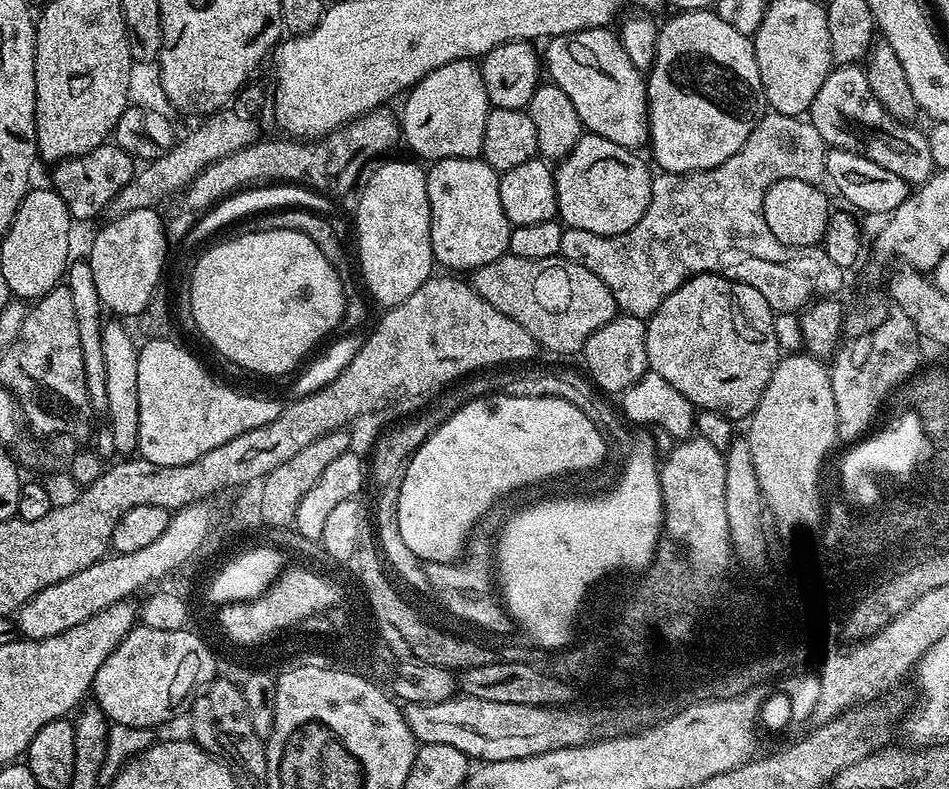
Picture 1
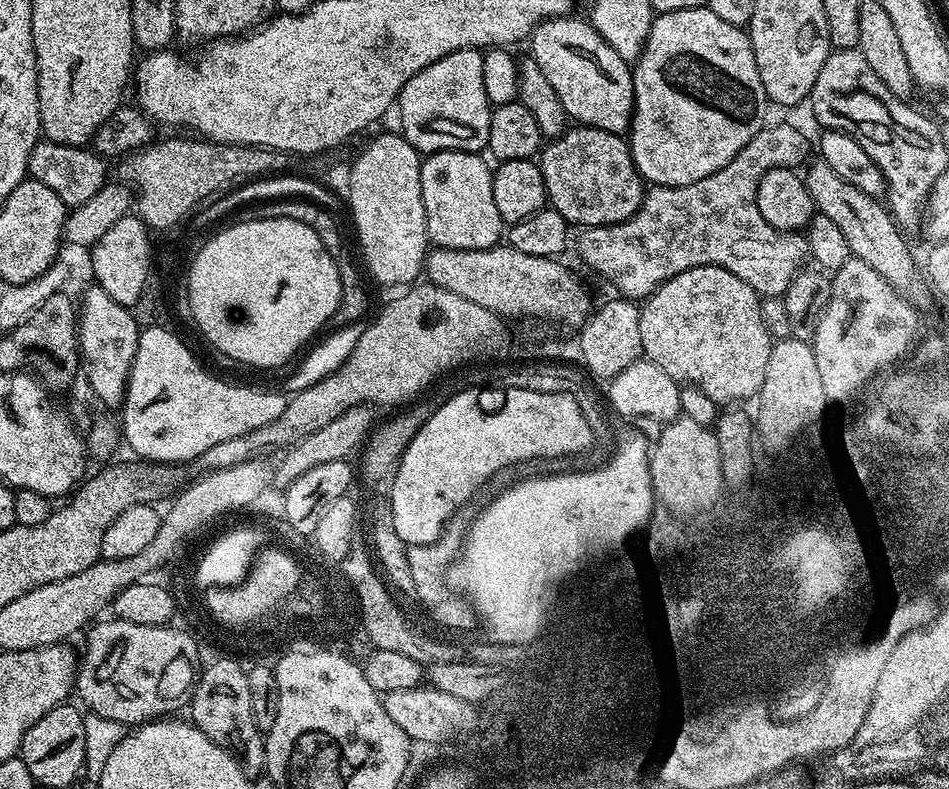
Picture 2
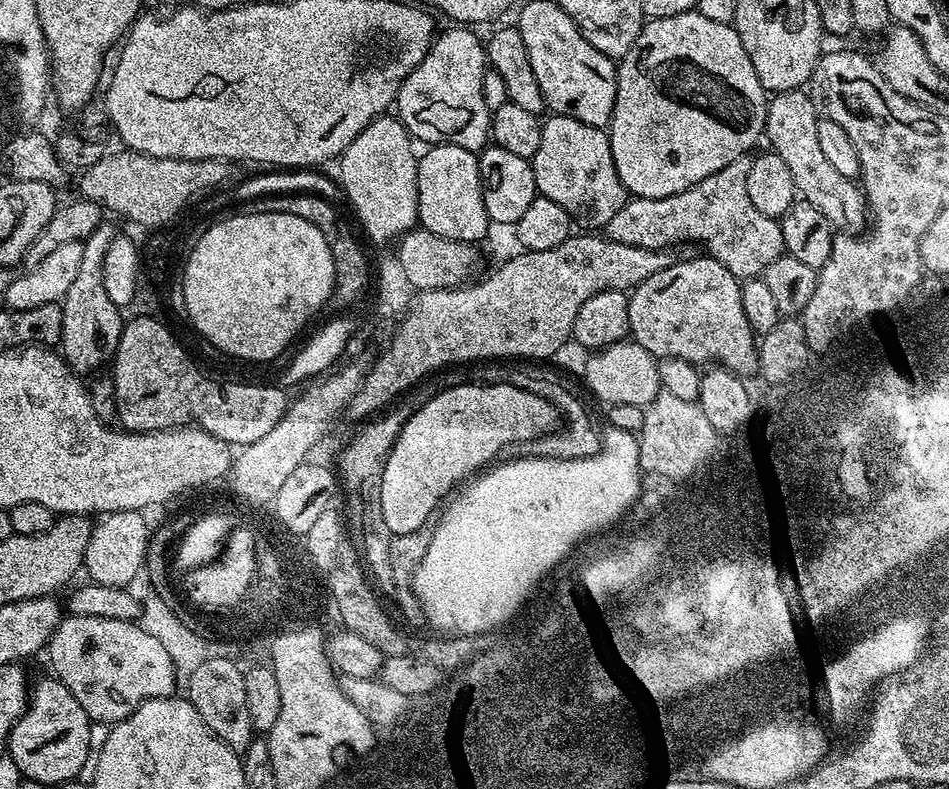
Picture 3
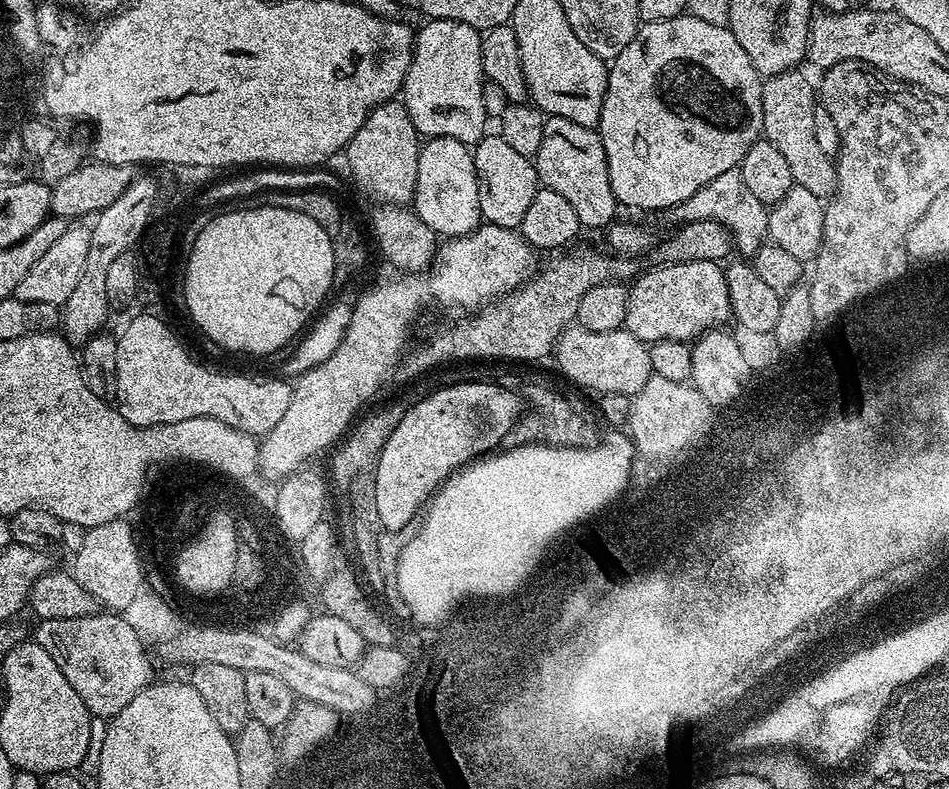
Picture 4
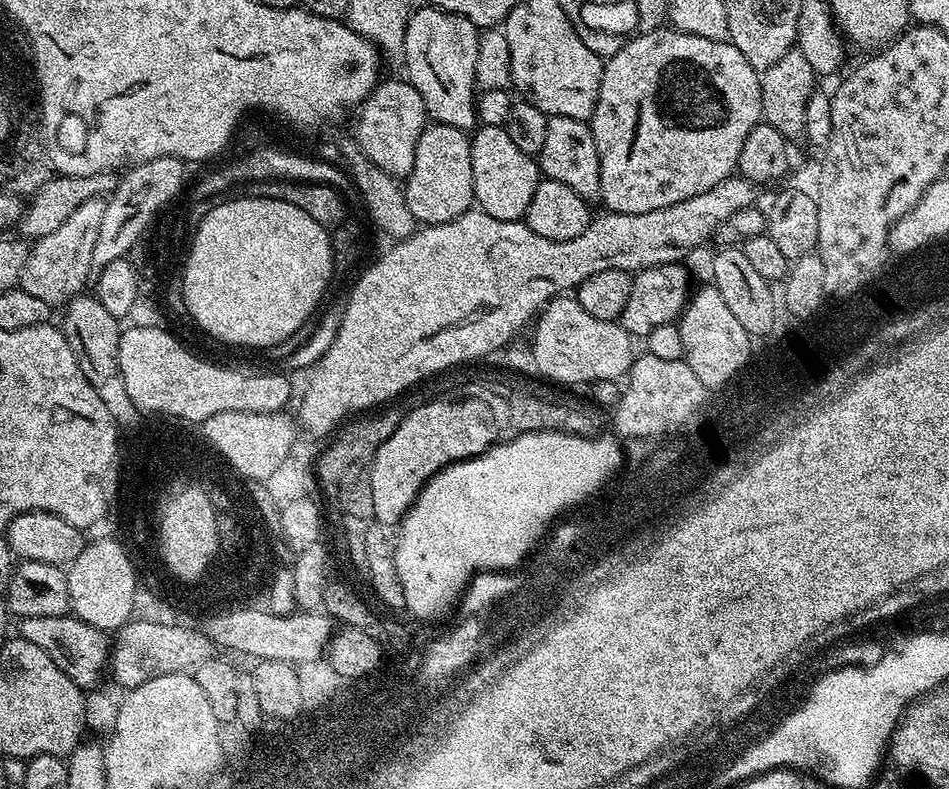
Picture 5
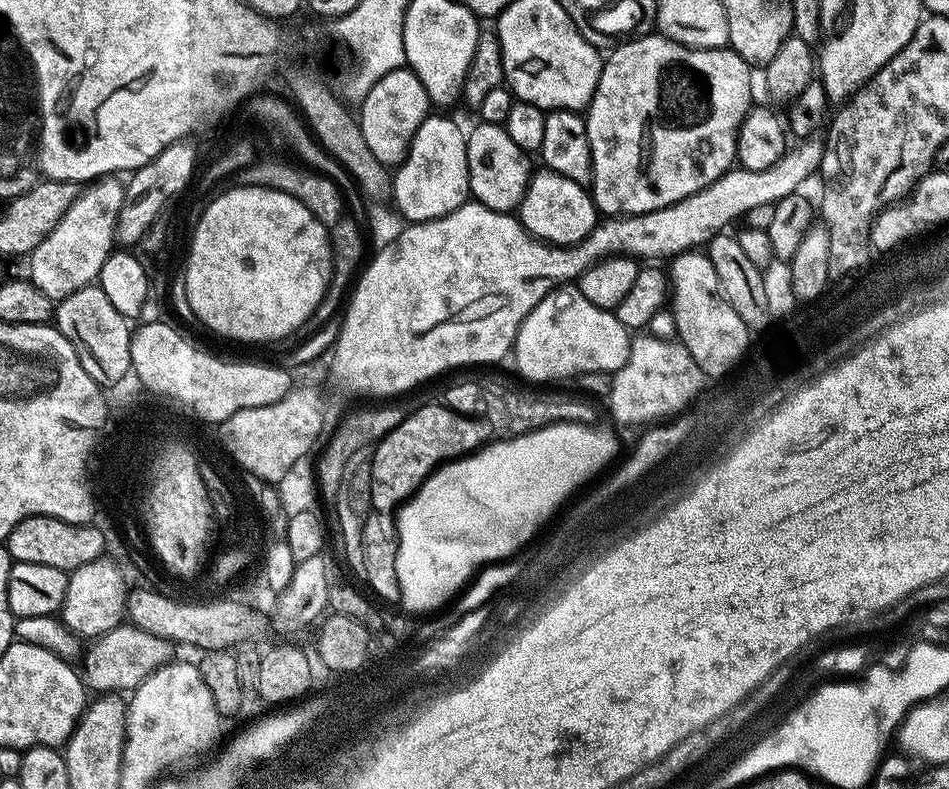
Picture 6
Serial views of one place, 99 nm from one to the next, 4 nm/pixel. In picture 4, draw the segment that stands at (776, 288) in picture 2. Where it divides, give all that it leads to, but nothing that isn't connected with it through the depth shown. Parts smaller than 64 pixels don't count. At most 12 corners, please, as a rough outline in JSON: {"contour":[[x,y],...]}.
{"contour":[[739,170],[718,174],[671,209],[676,222],[713,220],[741,257],[769,239],[769,209]]}

